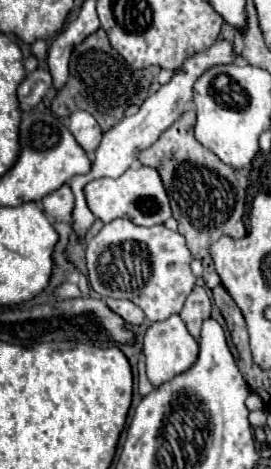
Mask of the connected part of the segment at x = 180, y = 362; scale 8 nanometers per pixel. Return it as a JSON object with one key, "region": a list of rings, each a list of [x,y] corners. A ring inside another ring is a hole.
{"region":[[[172,315],[148,327],[146,337],[144,337],[144,355],[146,355],[148,379],[154,387],[160,387],[162,383],[174,379],[174,375],[182,375],[182,371],[188,371],[194,365],[198,357],[198,343],[188,333],[180,315]]]}

